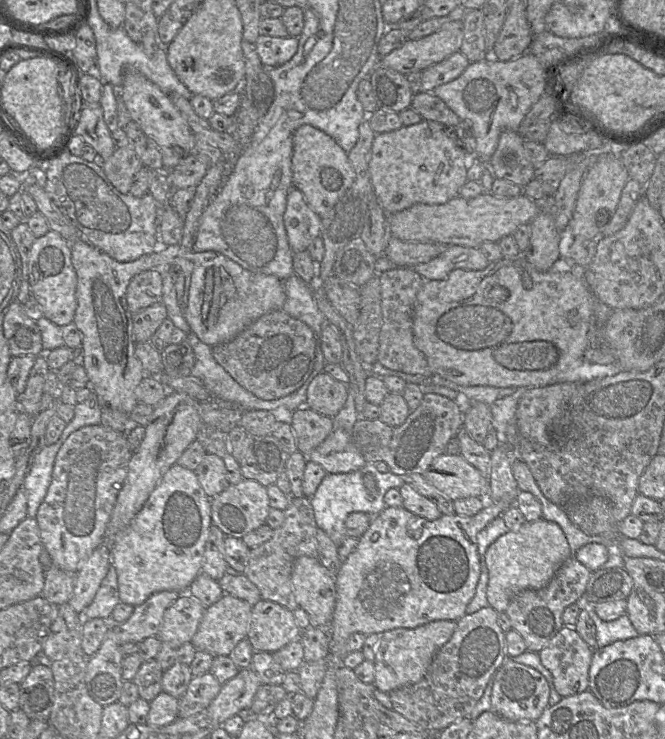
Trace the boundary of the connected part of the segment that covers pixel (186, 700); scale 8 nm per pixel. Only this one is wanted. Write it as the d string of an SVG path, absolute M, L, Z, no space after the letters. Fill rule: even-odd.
M211 672L194 676L179 700L178 717L187 718L206 710L221 687L222 685Z

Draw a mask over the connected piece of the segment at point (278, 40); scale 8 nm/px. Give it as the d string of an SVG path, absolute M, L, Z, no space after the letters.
M260 34L257 39L257 52L266 68L278 67L290 61L298 46L298 37L272 37Z

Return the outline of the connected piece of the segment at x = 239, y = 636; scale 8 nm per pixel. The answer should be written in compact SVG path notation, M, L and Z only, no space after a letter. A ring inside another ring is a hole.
M224 594L205 609L197 632L191 640L196 651L215 656L228 656L235 646L247 638L252 605Z

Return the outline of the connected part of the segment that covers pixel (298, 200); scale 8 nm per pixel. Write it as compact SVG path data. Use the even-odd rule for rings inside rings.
M295 187L287 195L284 225L293 253L305 251L313 240L321 237L321 218L307 204L304 195Z

